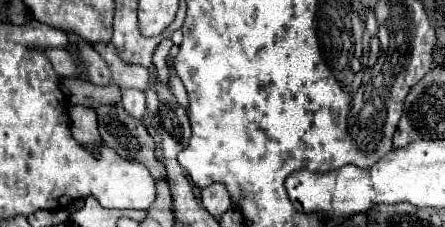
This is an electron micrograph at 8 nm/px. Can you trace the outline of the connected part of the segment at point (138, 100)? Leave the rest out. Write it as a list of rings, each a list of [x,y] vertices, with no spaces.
[[[121,89],[121,103],[125,107],[125,111],[135,117],[141,119],[145,113],[145,95],[139,89]]]

